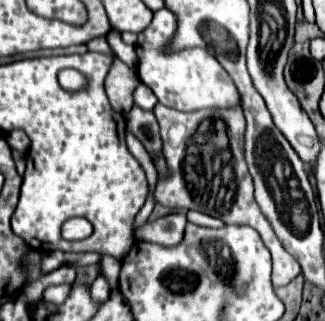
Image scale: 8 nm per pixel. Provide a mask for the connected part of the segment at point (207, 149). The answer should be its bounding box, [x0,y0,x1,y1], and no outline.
[154,105,300,287]

